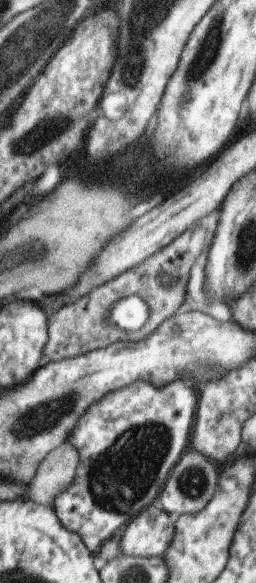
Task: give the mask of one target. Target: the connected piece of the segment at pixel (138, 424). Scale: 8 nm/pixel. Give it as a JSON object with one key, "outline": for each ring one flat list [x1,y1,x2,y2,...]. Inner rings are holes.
{"outline":[[137,379,123,388,105,393,102,399,92,402,80,414,79,422,66,436,66,443,76,450,79,462,73,480,54,496,51,507,60,523,69,532,76,533,90,553,96,554,109,538,153,502,167,478,167,472,180,460,179,456,187,444,195,402,198,400,193,390,187,388,181,379,159,388,149,381]]}

